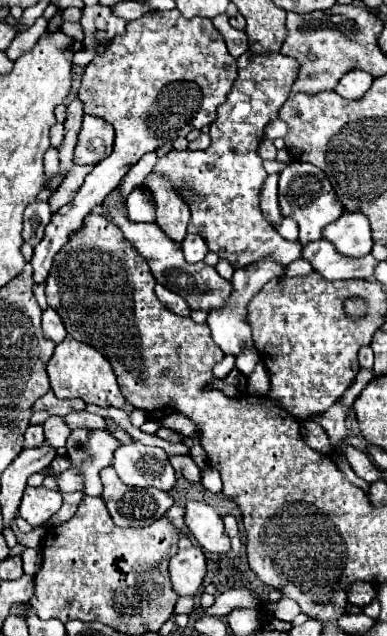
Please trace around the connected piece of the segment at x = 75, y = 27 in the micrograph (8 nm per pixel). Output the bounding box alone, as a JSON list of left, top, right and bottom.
[61,22,84,42]

